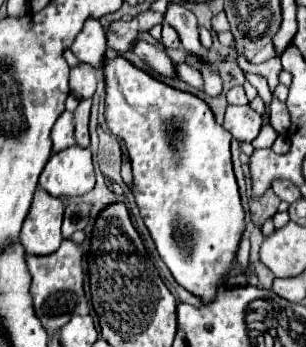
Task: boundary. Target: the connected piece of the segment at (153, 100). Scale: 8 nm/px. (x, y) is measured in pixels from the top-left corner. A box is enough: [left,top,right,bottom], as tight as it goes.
[102,57,246,303]

